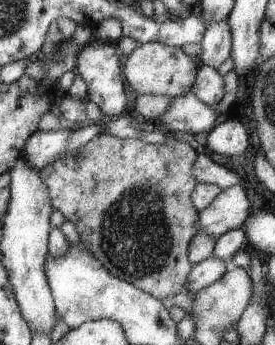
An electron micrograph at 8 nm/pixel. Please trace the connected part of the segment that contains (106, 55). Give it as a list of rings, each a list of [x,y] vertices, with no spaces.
[[[95,39],[87,42],[79,52],[73,71],[83,78],[88,88],[87,96],[106,117],[113,118],[123,114],[123,110],[127,108],[127,96],[125,96],[125,84],[123,84],[126,78],[121,76],[121,64],[113,43],[104,43]]]

